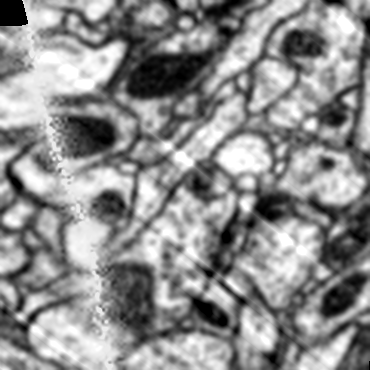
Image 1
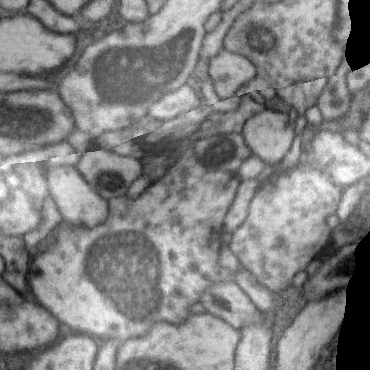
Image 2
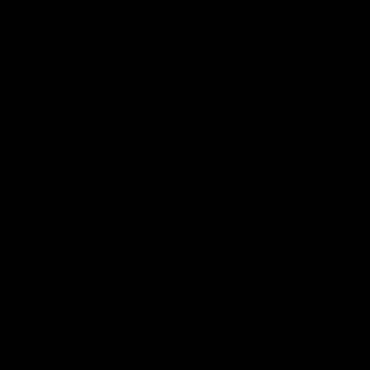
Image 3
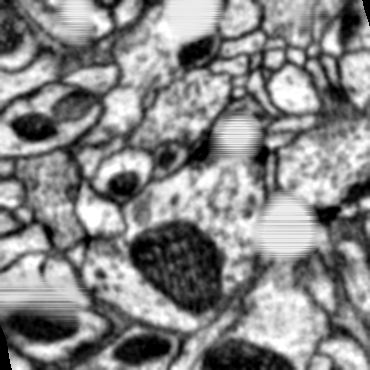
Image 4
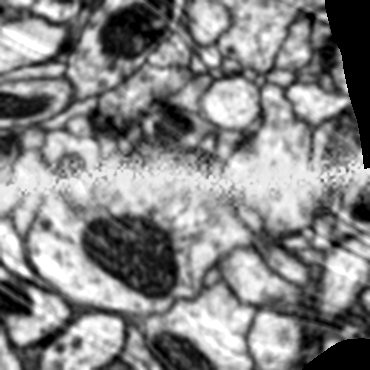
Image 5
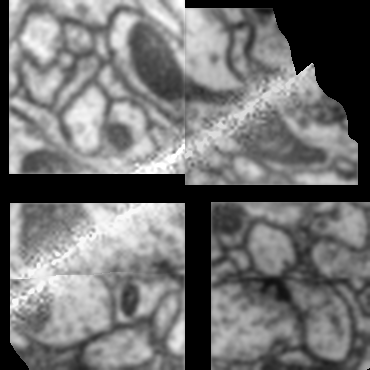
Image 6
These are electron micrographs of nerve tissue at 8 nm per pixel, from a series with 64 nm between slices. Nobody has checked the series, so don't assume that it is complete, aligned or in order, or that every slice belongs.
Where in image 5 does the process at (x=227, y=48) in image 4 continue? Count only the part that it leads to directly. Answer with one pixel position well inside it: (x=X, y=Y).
(x=212, y=58)

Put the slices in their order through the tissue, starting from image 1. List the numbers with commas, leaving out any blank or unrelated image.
1, 6, 2, 5, 4

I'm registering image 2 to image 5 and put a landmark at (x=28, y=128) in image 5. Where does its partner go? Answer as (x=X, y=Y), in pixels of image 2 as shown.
(x=15, y=154)

